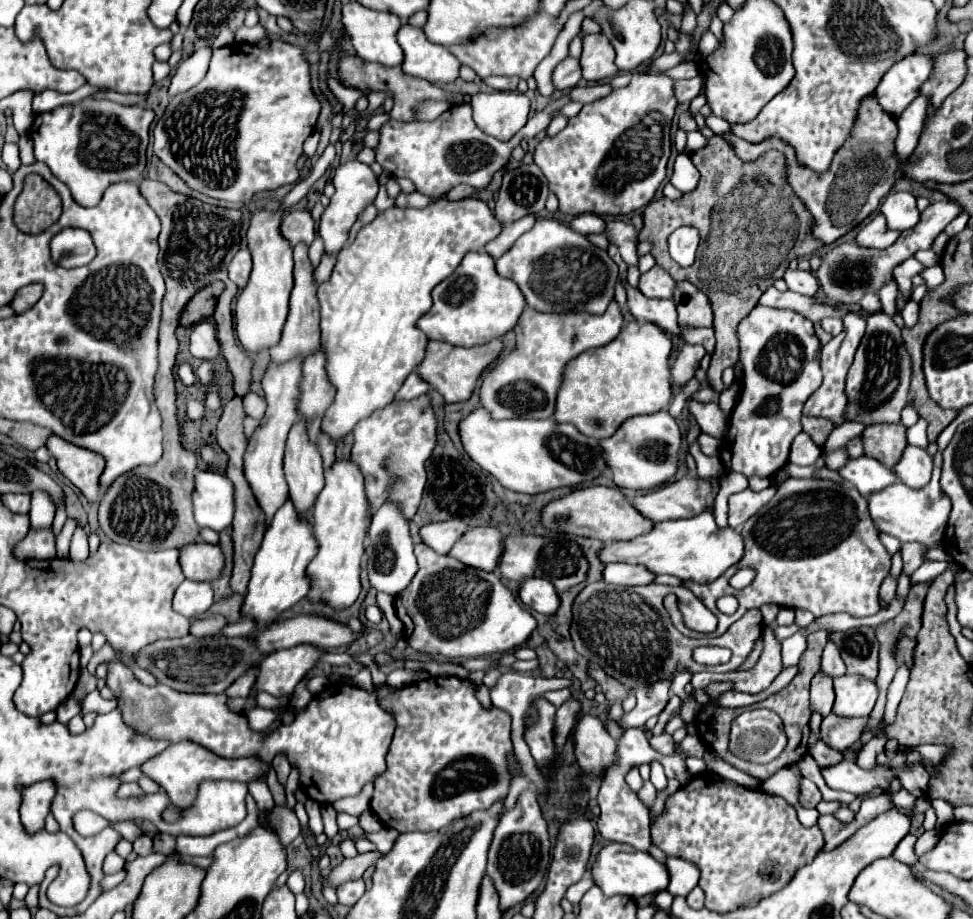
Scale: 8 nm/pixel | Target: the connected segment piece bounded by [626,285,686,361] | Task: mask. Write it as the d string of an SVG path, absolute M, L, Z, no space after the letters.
M626 285L626 291L628 291L630 313L638 321L656 323L666 333L678 337L678 343L672 347L672 353L670 353L670 361L674 361L676 355L682 351L682 347L686 343L684 337L682 337L682 333L680 333L680 327L678 327L678 315L676 315L674 301L672 299L648 299L638 289L632 289L628 285Z

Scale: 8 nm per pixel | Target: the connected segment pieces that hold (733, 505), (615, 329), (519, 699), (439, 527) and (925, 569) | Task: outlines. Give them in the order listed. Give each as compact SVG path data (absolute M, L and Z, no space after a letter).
M768 487L760 493L754 493L752 489L744 489L740 493L734 493L730 495L728 499L728 505L730 505L730 511L728 511L728 523L732 529L740 529L742 523L746 523L760 507L764 507L764 503L768 503L774 495L774 487Z
M612 301L602 315L590 315L584 311L578 313L542 313L532 307L526 307L520 315L514 335L516 347L510 355L502 355L496 361L496 367L488 369L482 375L480 385L480 403L492 415L492 419L548 419L554 411L556 393L562 381L564 365L580 355L582 351L602 347L618 337L624 323L624 315L616 301Z
M508 671L504 675L500 675L500 679L496 681L496 685L490 689L490 699L492 699L492 705L494 707L502 707L504 711L508 711L512 715L512 741L514 741L514 747L516 747L516 757L518 761L524 765L524 773L526 777L538 787L540 793L546 793L546 783L542 781L542 773L536 769L536 763L530 755L530 749L524 741L524 731L522 731L522 715L526 713L532 697L540 697L544 695L546 691L558 690L566 687L570 687L572 681L566 678L544 678L544 677L532 677L532 675L526 675L526 673L518 673L518 671Z
M450 519L444 523L428 523L420 527L420 539L424 545L432 547L436 553L446 555L452 543L456 543L456 539L464 535L464 531L468 531L466 523L462 523L460 519Z
M926 561L910 577L910 585L935 579L942 574L947 568L948 563L945 561Z

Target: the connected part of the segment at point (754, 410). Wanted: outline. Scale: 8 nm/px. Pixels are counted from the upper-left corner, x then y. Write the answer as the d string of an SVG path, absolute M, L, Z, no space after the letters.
M756 305L750 315L740 321L738 327L740 339L740 361L744 365L742 377L742 395L732 411L730 429L726 435L726 449L722 449L720 459L732 473L742 473L746 479L752 475L772 477L788 461L788 451L792 439L802 431L802 407L808 397L820 387L823 376L820 373L820 341L814 331L814 323L790 309L772 309Z

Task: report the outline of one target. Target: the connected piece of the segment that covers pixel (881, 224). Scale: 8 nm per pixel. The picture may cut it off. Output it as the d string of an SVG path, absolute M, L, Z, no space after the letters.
M882 213L874 215L866 225L862 225L856 243L860 247L870 247L870 249L886 249L890 247L896 239L900 237L900 231L892 231L886 227L886 219Z

